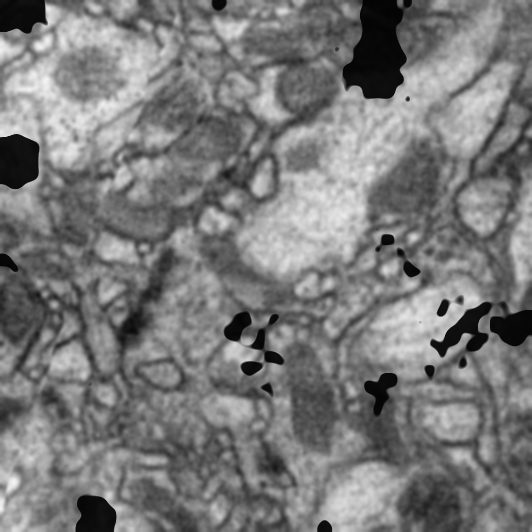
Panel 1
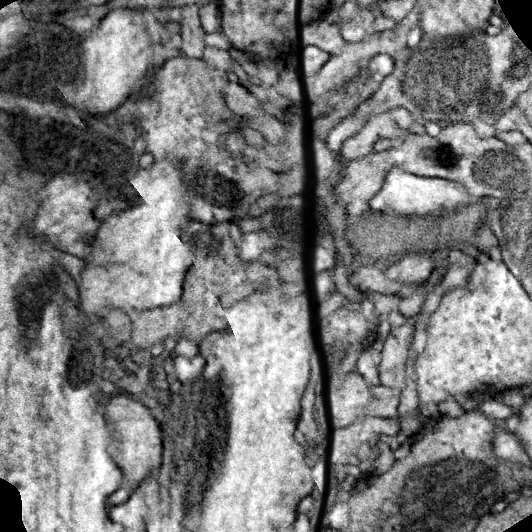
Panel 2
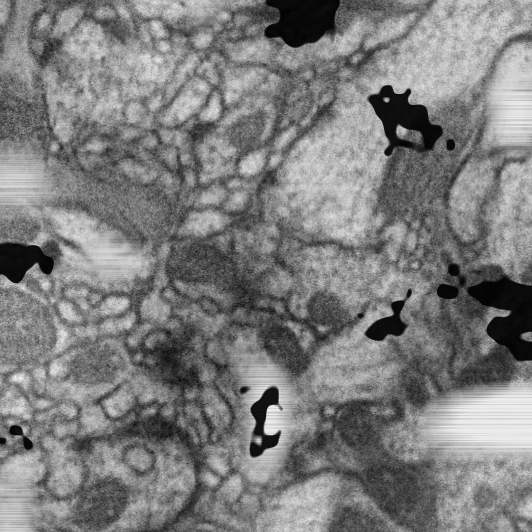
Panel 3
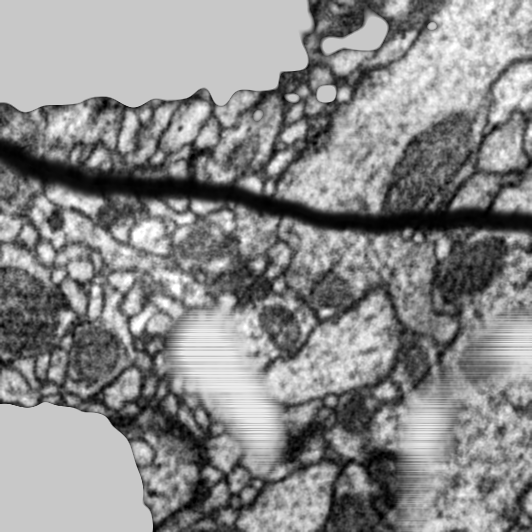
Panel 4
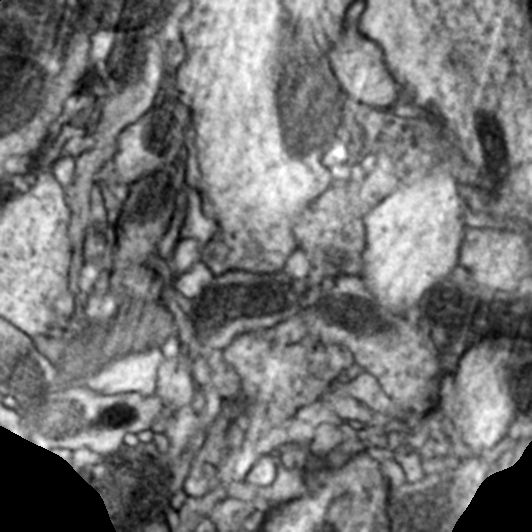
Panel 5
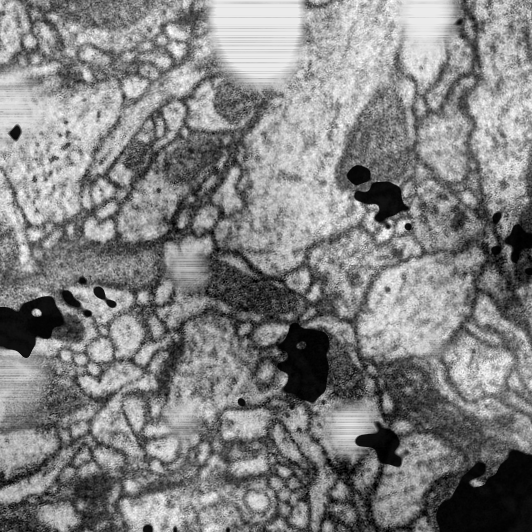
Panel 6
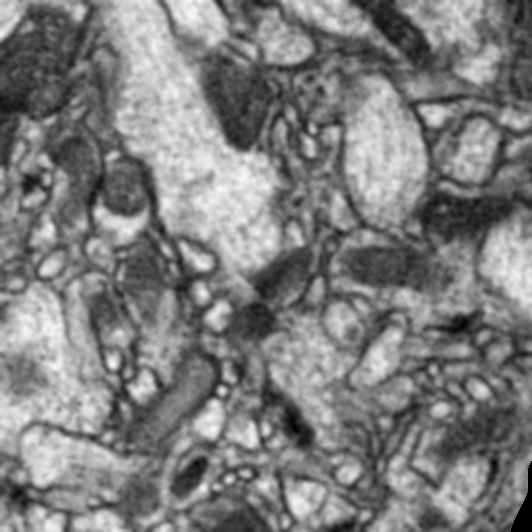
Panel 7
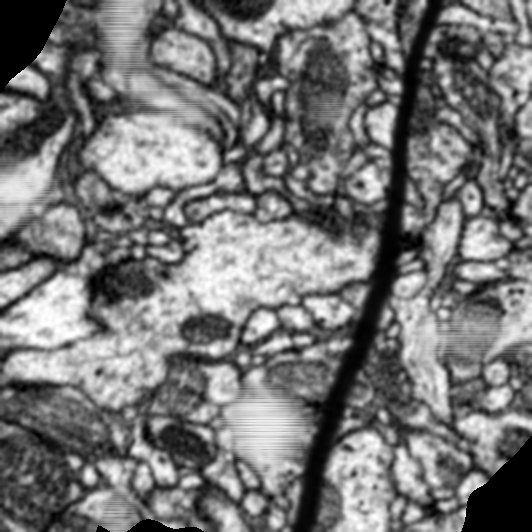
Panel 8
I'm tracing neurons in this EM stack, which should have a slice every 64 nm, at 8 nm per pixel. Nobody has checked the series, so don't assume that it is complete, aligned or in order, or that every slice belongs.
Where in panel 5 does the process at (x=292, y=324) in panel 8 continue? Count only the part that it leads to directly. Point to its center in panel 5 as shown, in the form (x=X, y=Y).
(x=187, y=255)

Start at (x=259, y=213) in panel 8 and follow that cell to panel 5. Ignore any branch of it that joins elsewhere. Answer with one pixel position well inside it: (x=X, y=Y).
(x=299, y=265)

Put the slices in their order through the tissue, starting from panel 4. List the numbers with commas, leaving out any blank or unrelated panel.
4, 3, 2, 5, 6, 7, 1, 8

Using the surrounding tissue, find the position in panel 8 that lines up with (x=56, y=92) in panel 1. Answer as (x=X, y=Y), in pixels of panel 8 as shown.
(x=345, y=500)

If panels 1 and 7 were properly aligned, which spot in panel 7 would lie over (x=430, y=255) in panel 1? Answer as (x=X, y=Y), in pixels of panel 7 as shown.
(x=313, y=107)

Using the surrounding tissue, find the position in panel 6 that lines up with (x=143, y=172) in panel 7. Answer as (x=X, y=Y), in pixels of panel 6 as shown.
(x=266, y=101)

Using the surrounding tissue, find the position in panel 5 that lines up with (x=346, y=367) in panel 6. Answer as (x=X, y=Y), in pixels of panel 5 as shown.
(x=384, y=318)

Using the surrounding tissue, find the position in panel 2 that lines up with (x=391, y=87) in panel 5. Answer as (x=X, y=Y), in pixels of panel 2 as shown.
(x=108, y=412)

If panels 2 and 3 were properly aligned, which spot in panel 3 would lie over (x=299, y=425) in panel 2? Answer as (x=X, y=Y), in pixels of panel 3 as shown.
(x=325, y=103)

